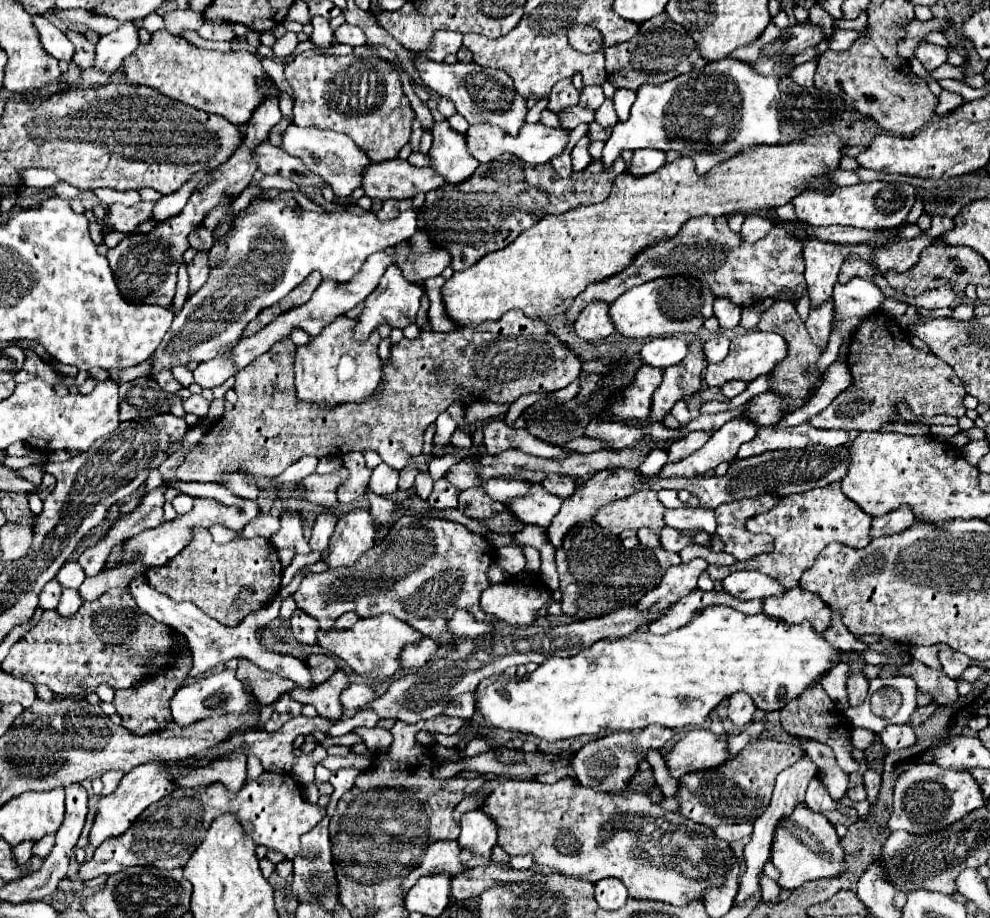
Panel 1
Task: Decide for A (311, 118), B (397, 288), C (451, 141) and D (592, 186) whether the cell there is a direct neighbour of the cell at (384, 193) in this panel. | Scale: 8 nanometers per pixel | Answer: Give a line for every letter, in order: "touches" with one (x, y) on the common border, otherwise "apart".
A: touches (384, 160)
B: apart
C: touches (439, 174)
D: touches (435, 188)

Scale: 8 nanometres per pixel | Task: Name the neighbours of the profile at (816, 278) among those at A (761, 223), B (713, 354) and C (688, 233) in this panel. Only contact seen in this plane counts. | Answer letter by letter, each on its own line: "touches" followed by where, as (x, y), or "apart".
A: apart
B: apart
C: touches (803, 263)

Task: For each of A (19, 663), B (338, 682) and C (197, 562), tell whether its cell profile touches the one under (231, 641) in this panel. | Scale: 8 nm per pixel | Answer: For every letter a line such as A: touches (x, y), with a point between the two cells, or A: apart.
A: touches (146, 612)
B: touches (303, 687)
C: touches (200, 608)

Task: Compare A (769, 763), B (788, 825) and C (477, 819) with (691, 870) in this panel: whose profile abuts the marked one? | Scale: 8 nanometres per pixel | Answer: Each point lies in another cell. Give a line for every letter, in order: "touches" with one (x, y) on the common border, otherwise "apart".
A: touches (693, 820)
B: apart
C: touches (493, 820)

